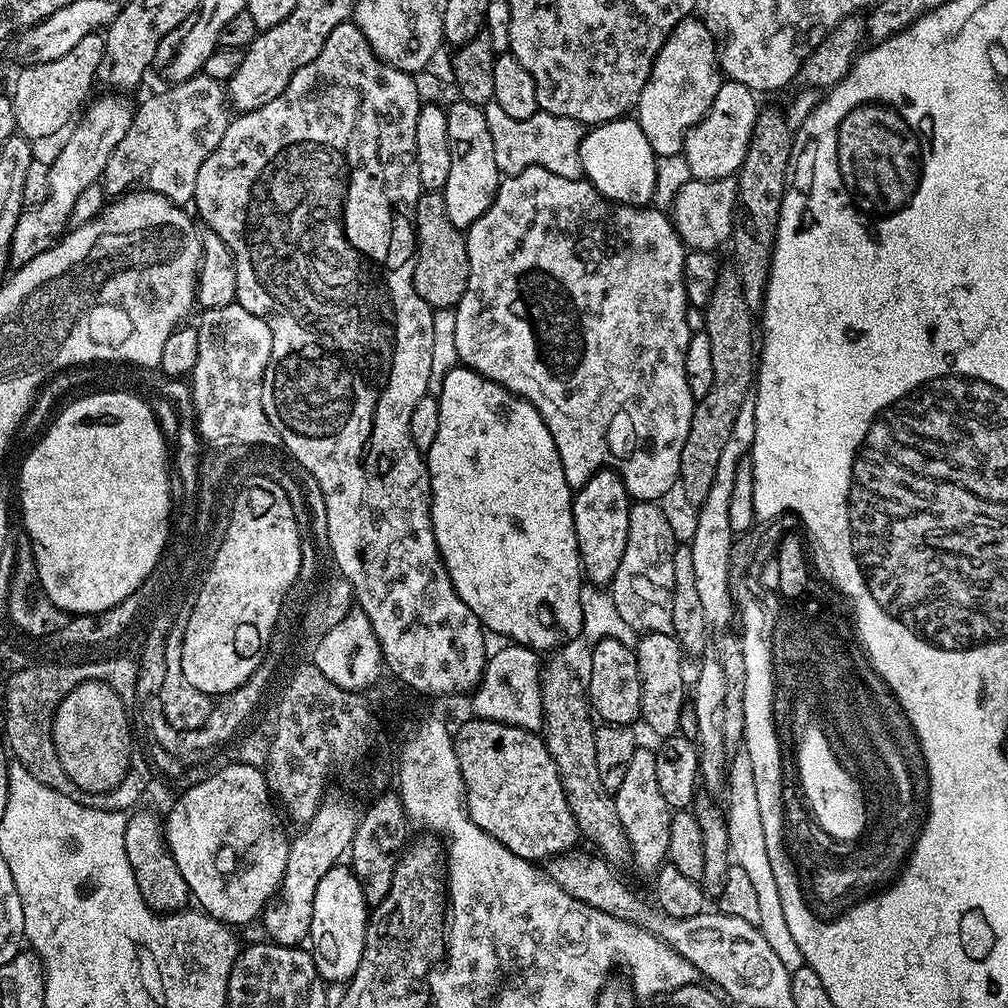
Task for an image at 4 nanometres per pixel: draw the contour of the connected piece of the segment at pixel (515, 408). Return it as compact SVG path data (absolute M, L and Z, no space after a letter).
M457 366L451 368L445 376L442 392L438 397L440 413L438 414L438 434L434 437L434 446L426 453L428 473L432 483L432 525L434 538L444 559L446 570L452 579L454 590L470 610L478 617L489 633L497 632L500 636L508 636L509 641L525 644L527 648L543 650L567 644L569 640L579 637L582 632L582 606L580 590L582 587L582 569L580 551L574 534L574 518L572 517L572 497L574 489L566 482L566 474L562 470L562 462L558 458L558 450L554 446L554 438L546 426L546 422L538 414L538 410L521 396L513 396L500 384L479 376L472 368Z

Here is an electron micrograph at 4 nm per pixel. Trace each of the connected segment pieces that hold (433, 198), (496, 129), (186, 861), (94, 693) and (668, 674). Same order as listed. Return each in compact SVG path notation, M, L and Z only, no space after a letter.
M421 191L416 203L416 255L412 266L412 285L431 308L455 309L457 302L466 294L470 266L468 242L465 233L450 222L446 214L443 192Z
M495 102L483 105L486 126L494 142L494 162L504 176L516 176L527 168L545 168L562 178L581 179L580 143L584 141L585 125L574 118L562 118L549 112L537 111L530 118L510 118Z
M232 762L213 776L190 785L173 802L168 820L166 816L163 821L168 849L174 862L178 862L178 870L182 870L182 878L186 878L191 899L197 900L205 913L224 925L237 926L250 923L255 916L257 919L284 882L290 836L284 833L271 804L274 800L268 791L265 773L254 765Z
M86 681L61 700L55 712L52 741L66 776L76 788L88 793L106 793L124 778L134 749L128 722L128 706L101 681Z
M645 632L634 645L640 675L640 720L656 738L677 735L680 715L686 712L684 660L686 653L667 632Z

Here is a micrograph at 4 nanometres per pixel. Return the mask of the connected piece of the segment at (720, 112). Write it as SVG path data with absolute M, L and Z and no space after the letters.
M725 79L710 110L692 128L684 139L682 160L688 163L687 175L694 180L727 180L735 177L746 158L748 143L756 125L757 93L742 86L742 82Z

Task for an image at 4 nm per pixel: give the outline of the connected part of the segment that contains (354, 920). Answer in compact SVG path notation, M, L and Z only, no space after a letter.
M337 866L326 870L322 882L318 882L318 891L314 893L314 918L308 931L314 966L324 981L347 982L352 979L362 958L369 915L369 905L362 898L362 888L358 886L358 878L351 867Z

